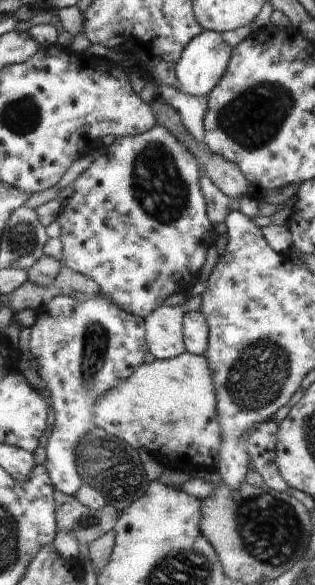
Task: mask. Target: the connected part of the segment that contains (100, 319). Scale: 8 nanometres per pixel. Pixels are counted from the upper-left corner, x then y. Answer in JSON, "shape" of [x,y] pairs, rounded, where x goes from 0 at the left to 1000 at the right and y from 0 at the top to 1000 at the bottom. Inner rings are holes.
{"shape":[[[213,504],[162,509],[117,530],[114,550],[98,557],[92,600],[117,617],[121,638],[133,653],[156,663],[159,687],[175,704],[175,725],[159,737],[146,766],[146,791],[156,817],[168,831],[200,844],[241,848],[263,829],[238,797],[238,766],[257,759],[260,749],[295,735],[295,694],[346,670],[390,656],[416,639],[454,624],[467,605],[470,585],[460,585],[460,550],[448,542],[371,526],[333,509],[292,509],[276,515]]]}

